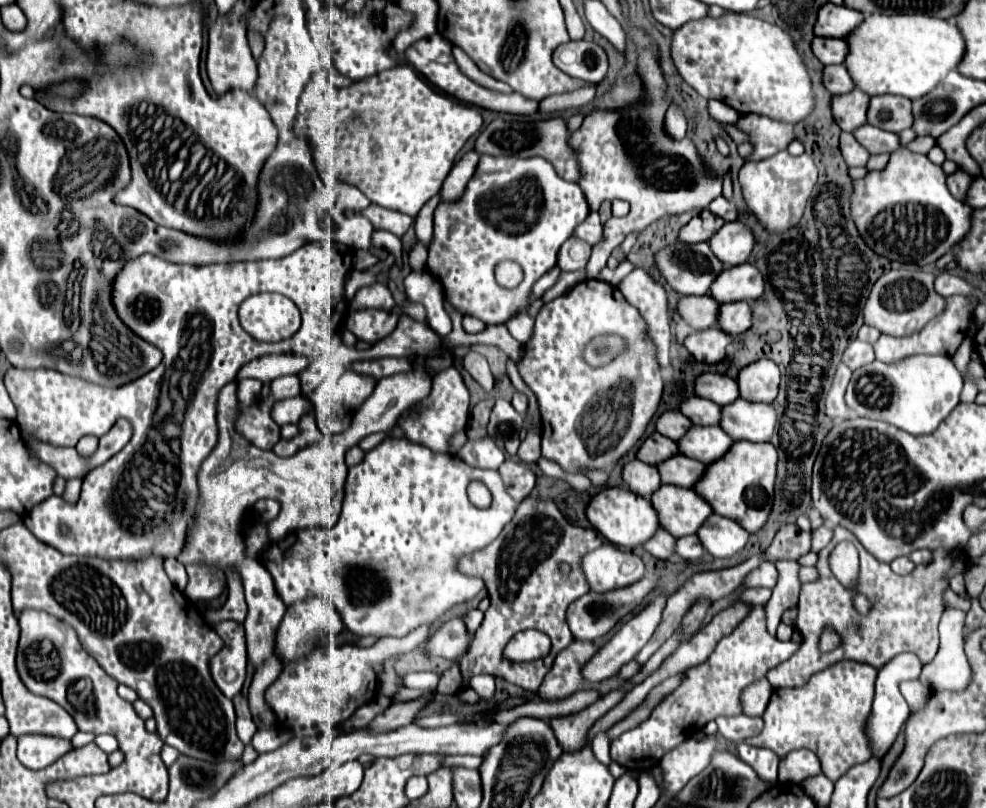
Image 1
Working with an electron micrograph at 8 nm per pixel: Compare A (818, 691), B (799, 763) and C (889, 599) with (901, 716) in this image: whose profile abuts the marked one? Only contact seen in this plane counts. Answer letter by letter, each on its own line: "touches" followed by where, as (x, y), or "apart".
A: touches (868, 715)
B: apart
C: touches (903, 652)

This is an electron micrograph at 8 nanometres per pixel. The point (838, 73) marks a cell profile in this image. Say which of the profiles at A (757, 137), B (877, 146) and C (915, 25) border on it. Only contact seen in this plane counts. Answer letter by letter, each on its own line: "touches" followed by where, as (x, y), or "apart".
A: apart
B: apart
C: touches (849, 75)

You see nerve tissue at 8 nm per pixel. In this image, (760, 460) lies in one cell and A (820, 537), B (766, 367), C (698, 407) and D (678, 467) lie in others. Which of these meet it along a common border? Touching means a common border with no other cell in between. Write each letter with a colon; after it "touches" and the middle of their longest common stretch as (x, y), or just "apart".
A: apart
B: apart
C: apart
D: touches (700, 477)

